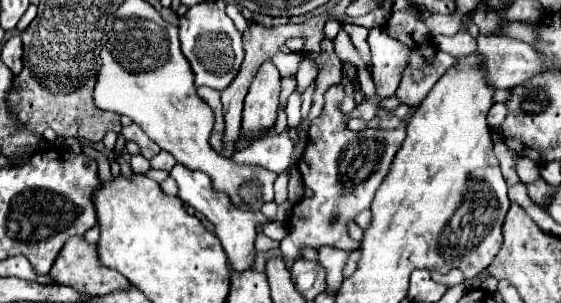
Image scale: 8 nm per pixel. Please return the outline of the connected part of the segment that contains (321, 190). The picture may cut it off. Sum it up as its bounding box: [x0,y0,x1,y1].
[280,84,418,260]

